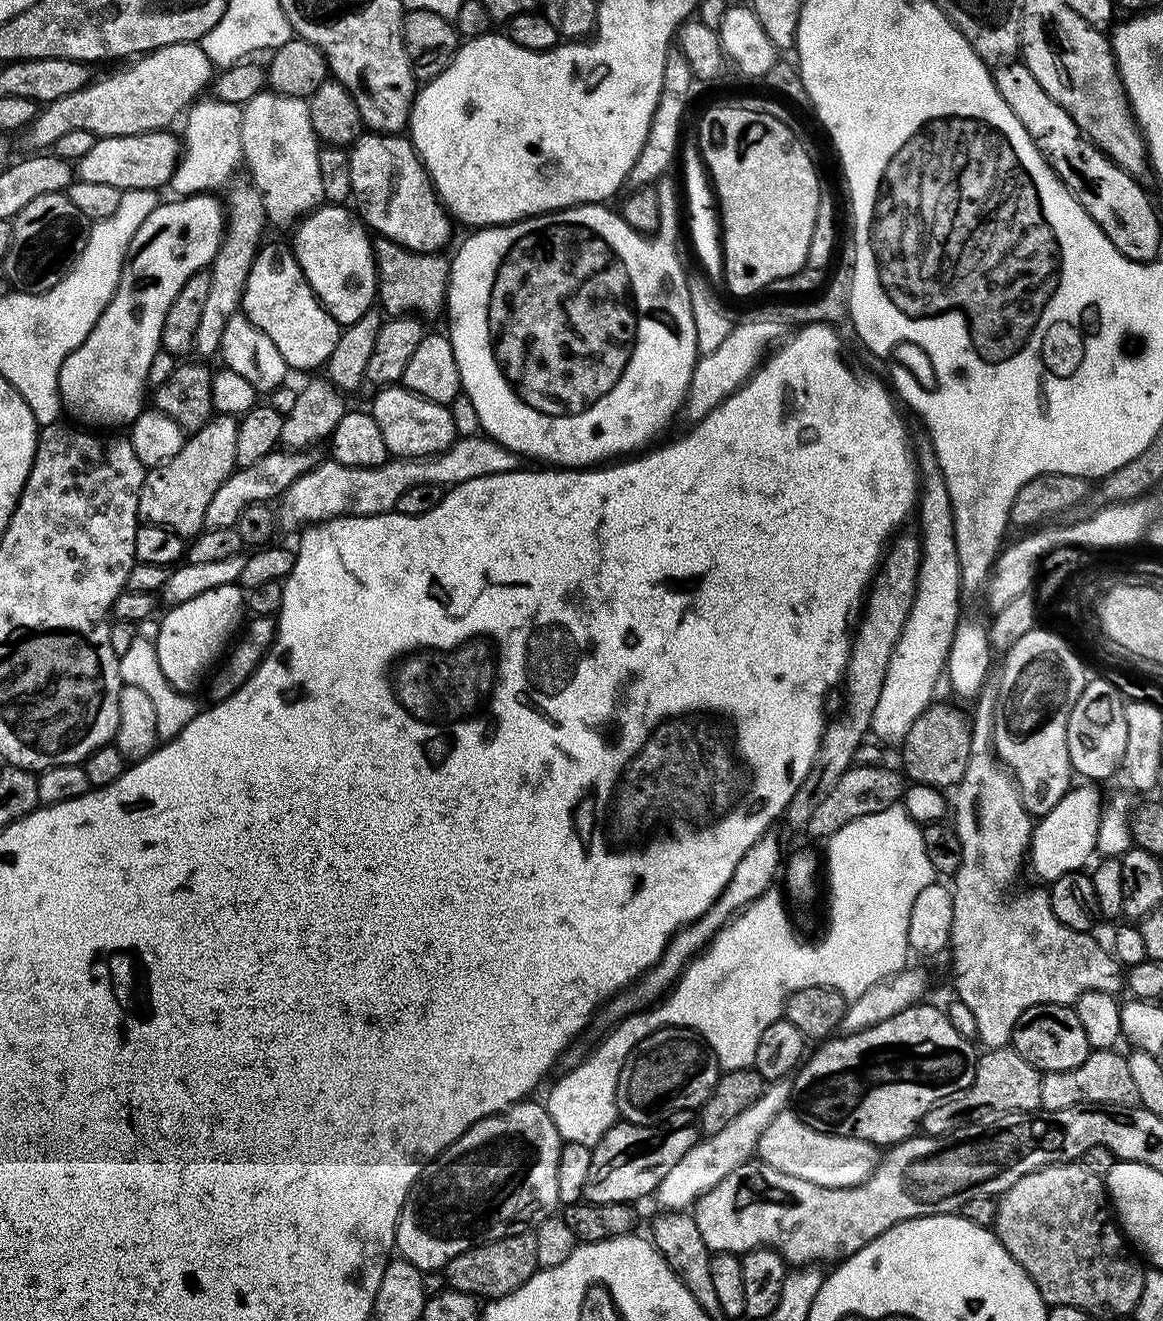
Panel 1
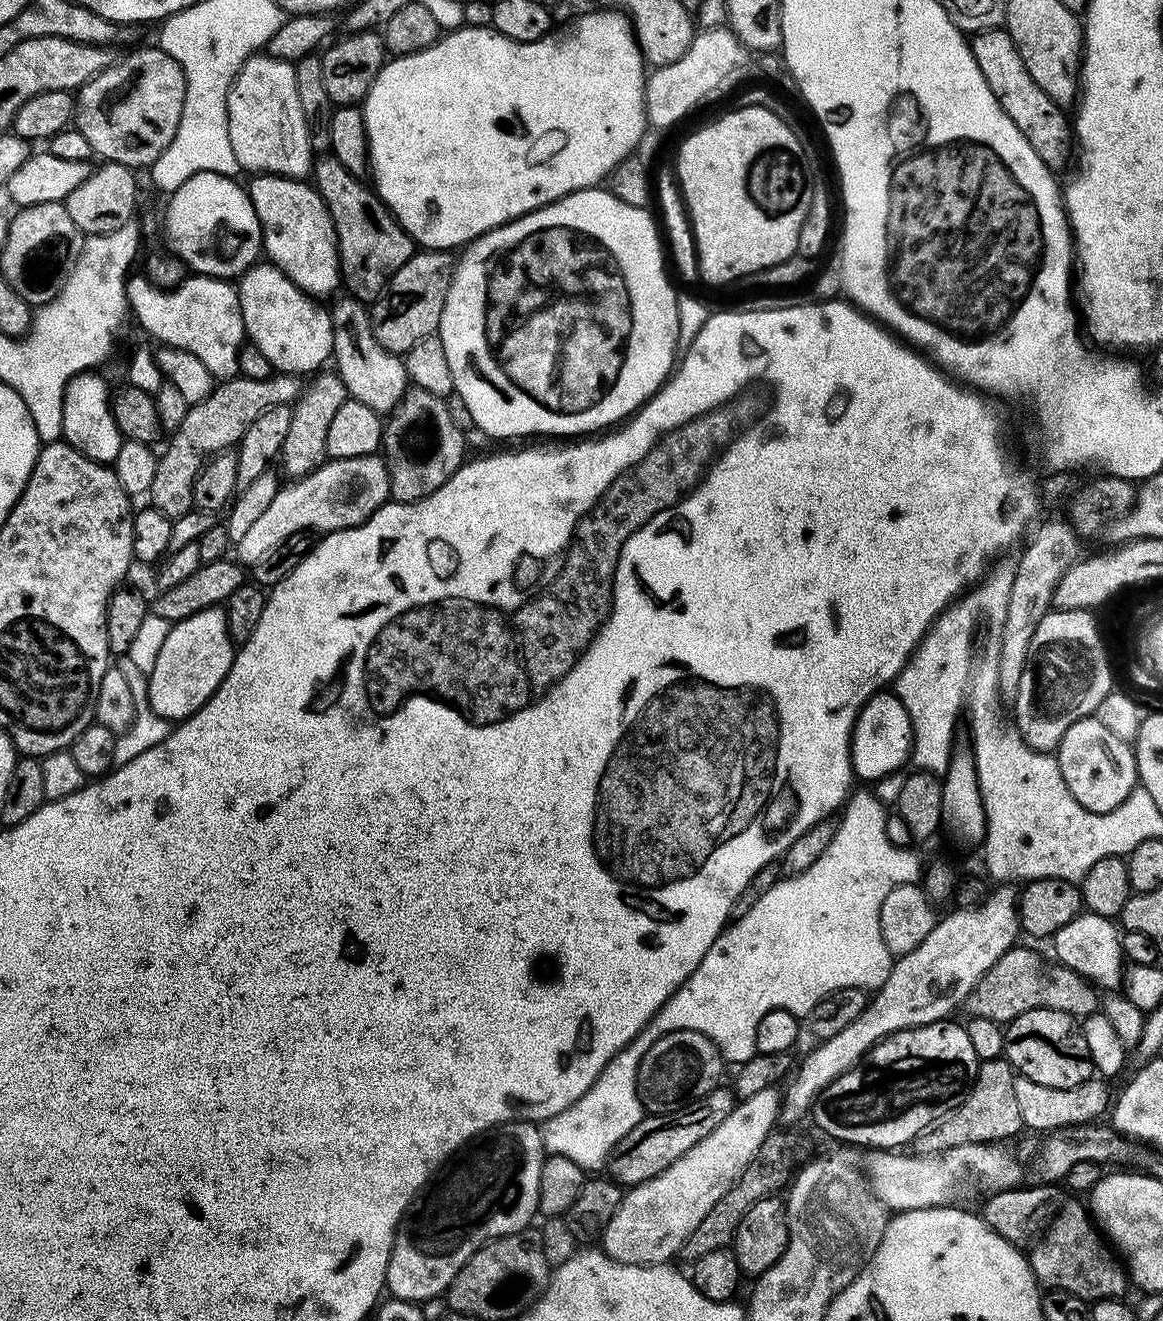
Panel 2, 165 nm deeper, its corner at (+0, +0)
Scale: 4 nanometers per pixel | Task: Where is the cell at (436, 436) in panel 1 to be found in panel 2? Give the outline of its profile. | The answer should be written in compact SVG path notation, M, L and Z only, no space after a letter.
M355 298L347 299L338 301L330 308L335 371L342 378L351 399L362 402L362 406L370 406L370 410L375 412L391 413L410 387L408 371L397 353L386 350L382 342L378 342L369 309Z

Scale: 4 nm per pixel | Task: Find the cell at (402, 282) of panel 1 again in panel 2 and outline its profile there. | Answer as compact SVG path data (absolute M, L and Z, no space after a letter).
M325 154L313 163L312 182L323 198L327 212L335 226L336 243L342 278L352 289L351 295L361 303L370 304L383 295L391 273L414 256L418 246L410 238L379 197L360 182L352 172L331 154Z

